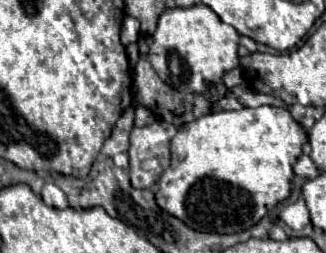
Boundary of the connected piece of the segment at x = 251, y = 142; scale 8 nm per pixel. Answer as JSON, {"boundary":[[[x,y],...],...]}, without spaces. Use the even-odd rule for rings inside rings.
{"boundary":[[[259,106],[241,110],[213,110],[191,124],[183,124],[171,140],[171,166],[157,182],[157,204],[199,232],[243,232],[255,226],[271,208],[289,196],[293,164],[303,154],[301,146],[305,142],[307,134],[285,108]]]}

